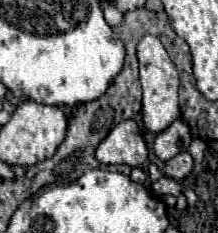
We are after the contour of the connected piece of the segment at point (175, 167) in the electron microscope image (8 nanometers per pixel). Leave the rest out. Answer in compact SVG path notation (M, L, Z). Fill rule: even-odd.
M178 153L170 161L164 163L164 175L166 177L172 177L176 181L182 181L182 179L186 179L190 175L192 165L194 163L192 163L190 153Z

